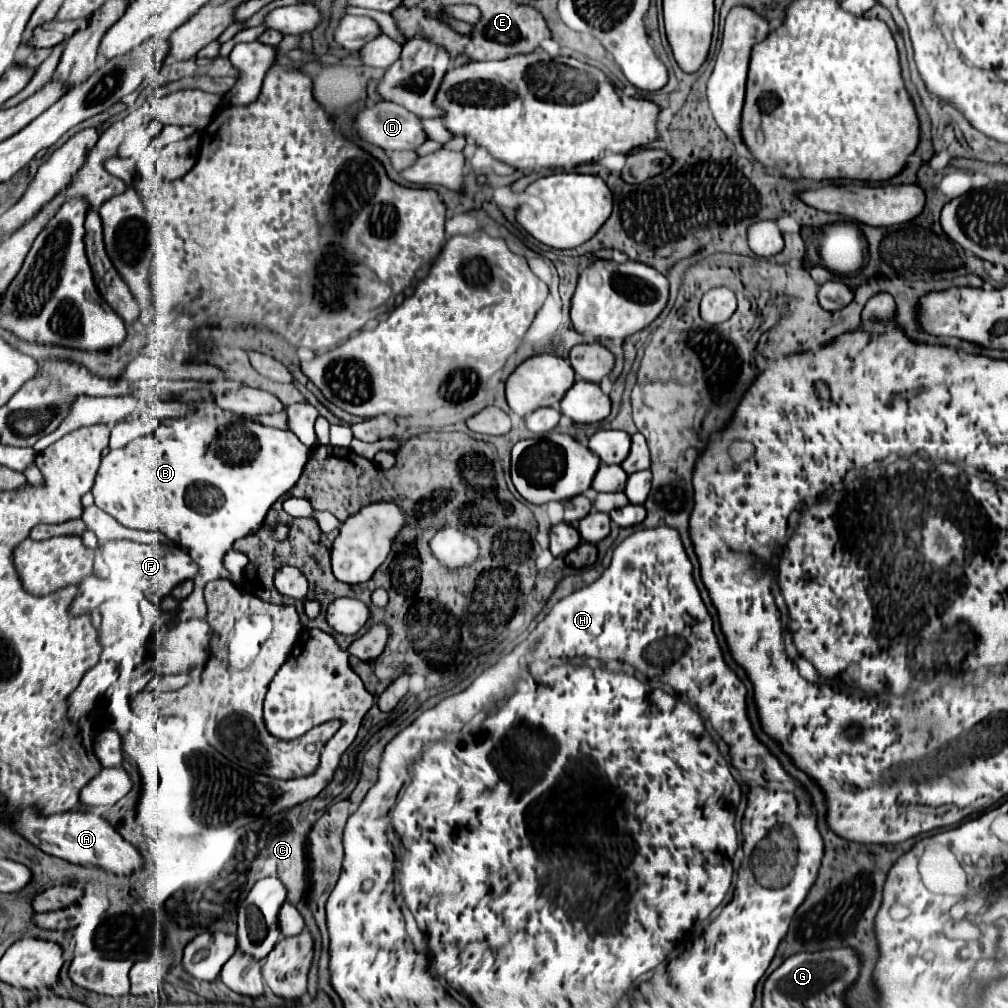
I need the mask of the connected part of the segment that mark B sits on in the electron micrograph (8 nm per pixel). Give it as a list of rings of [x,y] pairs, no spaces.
[[[212,403],[194,405],[198,407],[196,413],[182,419],[164,419],[154,433],[134,439],[122,449],[108,451],[108,455],[102,457],[102,465],[92,487],[96,507],[112,515],[120,525],[142,531],[160,531],[180,547],[186,547],[190,557],[200,565],[200,575],[194,579],[196,589],[190,597],[180,601],[180,613],[167,624],[170,627],[186,619],[206,619],[202,591],[208,581],[230,579],[230,574],[234,582],[242,578],[249,559],[243,553],[233,550],[232,543],[256,529],[264,521],[272,503],[294,487],[312,451],[290,431],[280,431],[248,421],[242,415],[224,411]]]

